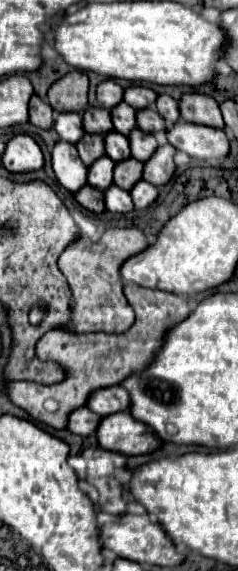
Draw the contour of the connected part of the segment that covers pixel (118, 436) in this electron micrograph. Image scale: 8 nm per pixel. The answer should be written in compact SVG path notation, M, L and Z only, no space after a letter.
M128 411L102 417L96 427L96 439L102 449L124 455L150 453L160 445L160 439L146 425L130 419Z

